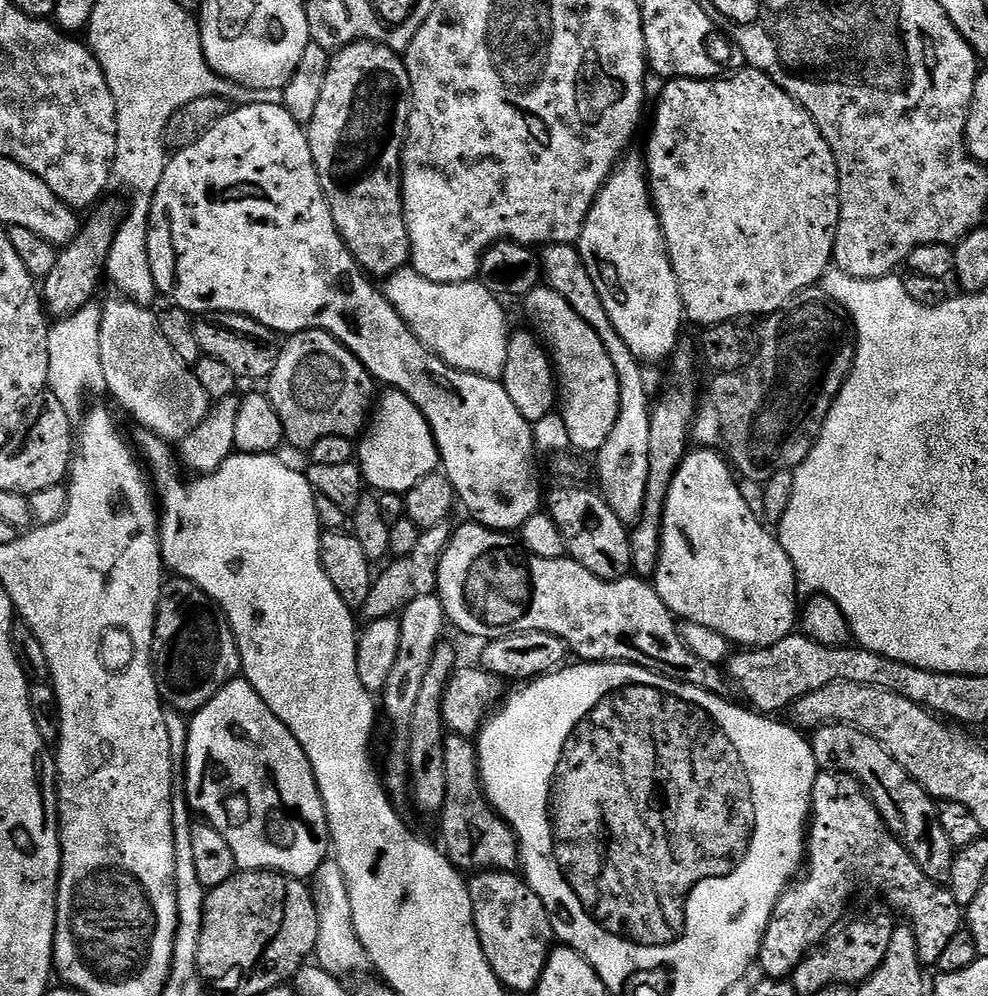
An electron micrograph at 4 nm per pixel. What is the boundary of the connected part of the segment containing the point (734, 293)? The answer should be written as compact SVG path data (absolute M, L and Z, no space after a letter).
M745 67L745 72L736 72L715 80L670 80L660 92L656 113L652 116L652 133L648 136L646 175L648 190L652 194L652 205L662 226L668 257L674 274L680 283L680 297L684 303L684 315L699 326L721 324L727 320L767 317L779 312L789 302L799 297L803 288L821 283L825 272L833 263L832 251L836 241L836 227L840 221L840 175L834 154L822 138L818 126L802 105L781 88L764 72Z

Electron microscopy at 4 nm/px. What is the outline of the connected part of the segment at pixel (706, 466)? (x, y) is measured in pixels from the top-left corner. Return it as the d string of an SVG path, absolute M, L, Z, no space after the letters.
M697 447L689 451L674 474L664 503L662 542L654 587L665 606L681 621L710 626L710 630L718 630L718 634L732 641L733 645L745 649L774 646L774 642L782 642L782 638L793 635L798 624L796 568L786 550L782 550L779 539L764 529L765 521L755 507L752 509L748 505L747 498L736 485L737 473L718 452L711 447Z

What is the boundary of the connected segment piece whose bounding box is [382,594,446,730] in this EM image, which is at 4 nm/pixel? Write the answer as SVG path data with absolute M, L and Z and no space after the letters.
M433 594L414 598L399 613L400 641L398 642L398 658L394 658L394 666L390 670L390 678L386 678L386 686L382 693L382 712L388 715L388 720L394 727L400 730L407 729L410 718L414 714L414 706L418 703L418 693L422 682L426 679L426 670L430 670L430 658L434 658L434 650L445 639L444 628L446 629L446 617L444 607L439 595Z

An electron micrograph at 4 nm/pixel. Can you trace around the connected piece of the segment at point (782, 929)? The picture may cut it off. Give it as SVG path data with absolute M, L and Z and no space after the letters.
M819 771L814 778L812 810L806 833L806 867L798 882L793 883L780 897L766 926L766 934L762 938L758 957L758 968L764 971L763 975L770 980L788 980L797 966L808 957L808 953L820 947L837 931L838 925L845 919L844 911L847 910L848 903L851 902L859 884L872 892L880 892L884 888L884 896L888 899L889 906L912 916L908 918L916 934L921 965L939 965L942 950L946 950L950 938L954 938L954 934L962 930L961 904L954 902L954 894L943 883L922 874L918 862L914 862L906 846L896 839L893 832L888 829L888 825L884 823L880 811L868 797L858 777L846 775L845 772Z

